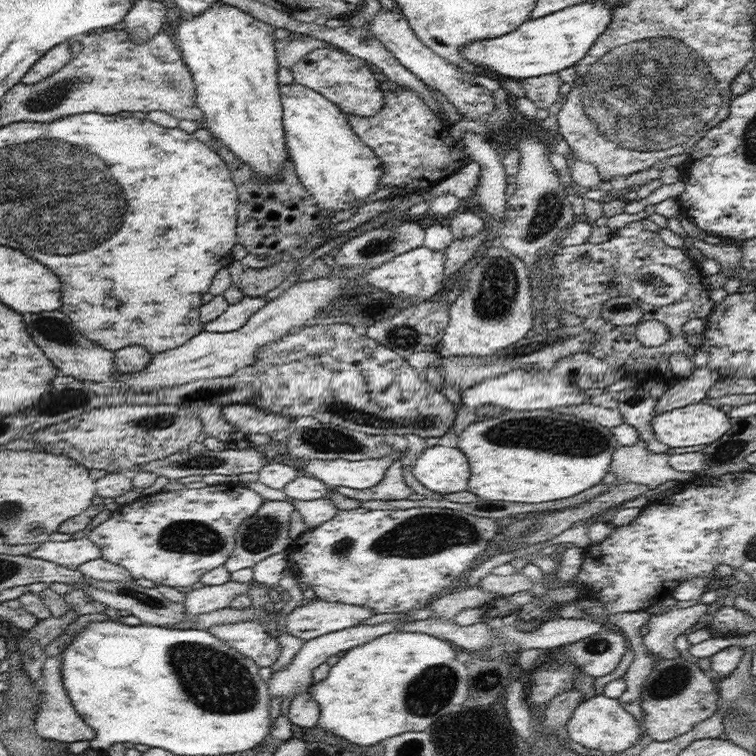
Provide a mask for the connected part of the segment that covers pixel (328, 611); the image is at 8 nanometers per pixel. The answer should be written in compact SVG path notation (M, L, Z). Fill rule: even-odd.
M316 598L312 602L300 603L298 607L294 608L285 617L279 613L276 613L275 617L278 620L279 628L283 625L287 628L288 634L308 641L323 636L323 634L358 625L362 620L366 620L366 618L370 618L372 615L374 615L373 610L365 606L354 606L353 604L344 604L343 602L328 602Z

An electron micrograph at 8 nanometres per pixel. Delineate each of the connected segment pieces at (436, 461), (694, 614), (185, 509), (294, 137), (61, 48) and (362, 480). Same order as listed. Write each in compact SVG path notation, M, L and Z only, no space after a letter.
M426 446L412 466L416 480L440 495L468 488L469 462L458 447Z
M699 602L687 608L678 607L675 610L651 615L647 620L649 632L643 637L644 647L649 653L662 659L680 657L680 652L675 646L676 638L694 626L708 609L709 604Z
M240 484L228 486L203 485L198 489L182 488L176 491L162 490L157 494L141 496L132 504L120 505L109 519L98 525L88 536L100 549L99 557L112 564L119 564L128 570L134 579L146 578L157 585L172 588L190 589L209 570L222 566L235 547L235 534L238 527L256 511L265 500Z
M296 82L279 85L279 93L290 159L300 182L314 197L320 210L335 215L352 206L357 210L365 205L362 202L378 190L384 167L373 150L352 130L347 116L328 98Z
M64 41L51 48L30 68L26 76L22 78L20 83L36 84L49 76L52 76L57 70L64 68L68 61L74 56L71 53L70 45Z
M390 452L382 458L349 461L343 458L334 460L312 459L304 463L303 472L324 482L326 486L346 486L355 490L366 490L376 486L394 462Z

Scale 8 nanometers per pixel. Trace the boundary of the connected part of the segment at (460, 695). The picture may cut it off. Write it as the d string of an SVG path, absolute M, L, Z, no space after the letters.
M396 630L345 651L345 655L330 667L323 681L313 683L311 695L319 706L317 726L330 730L348 742L372 746L405 732L422 732L442 714L460 710L468 696L468 668L456 660L456 650L446 640L424 632Z

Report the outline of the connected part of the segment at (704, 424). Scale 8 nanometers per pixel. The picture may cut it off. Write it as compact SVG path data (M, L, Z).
M702 402L664 411L652 420L656 439L672 448L711 444L720 439L730 428L729 417L724 411Z

